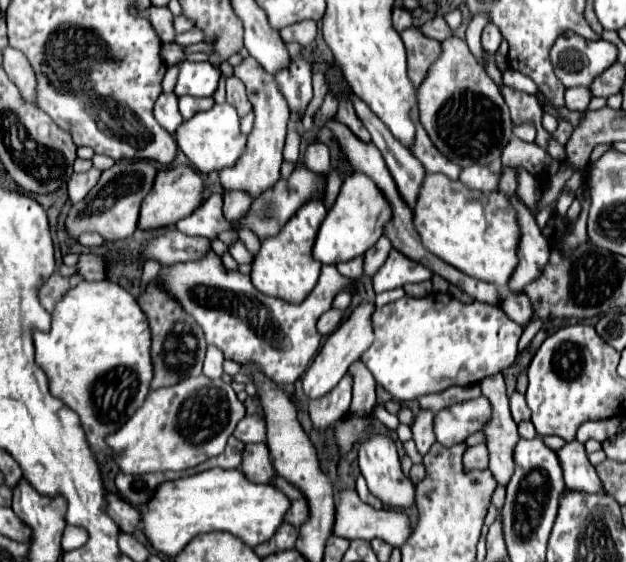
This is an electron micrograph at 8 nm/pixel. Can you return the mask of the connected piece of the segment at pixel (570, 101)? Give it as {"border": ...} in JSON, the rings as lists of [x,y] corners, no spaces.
{"border":[[[568,88],[566,90],[566,106],[570,110],[580,110],[584,112],[588,102],[590,102],[590,90],[588,88]]]}

